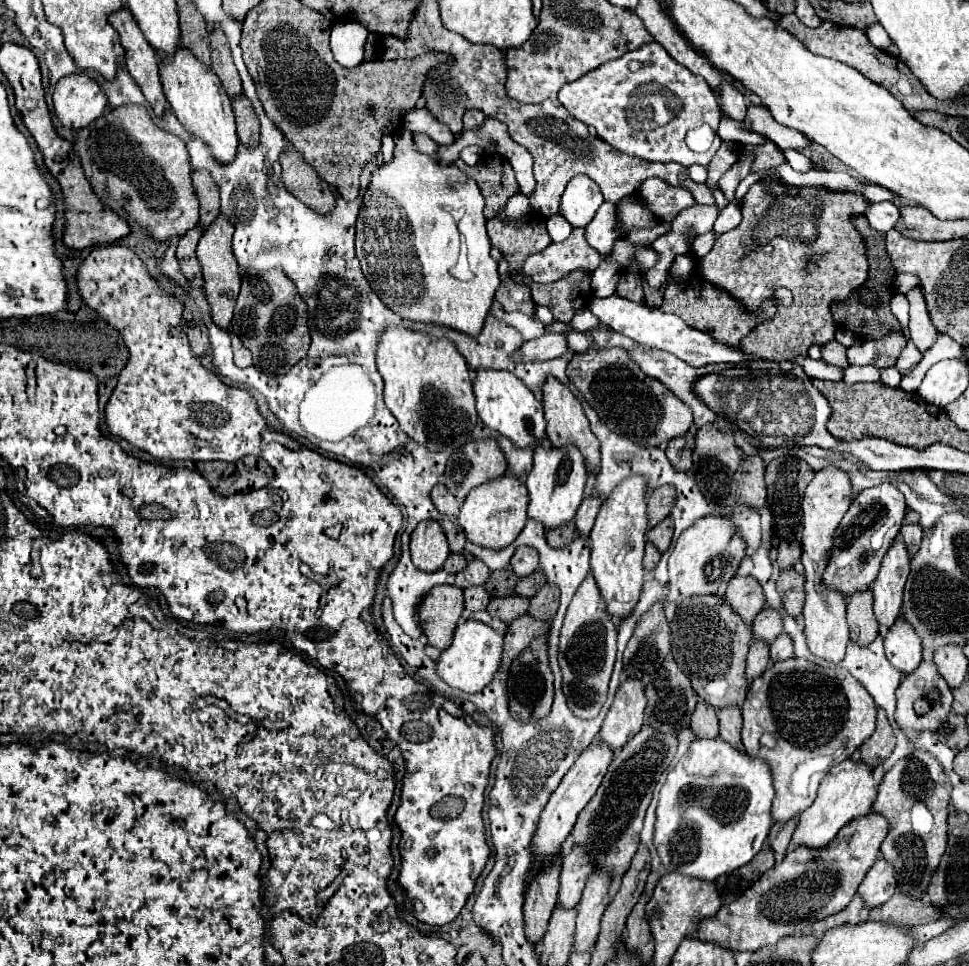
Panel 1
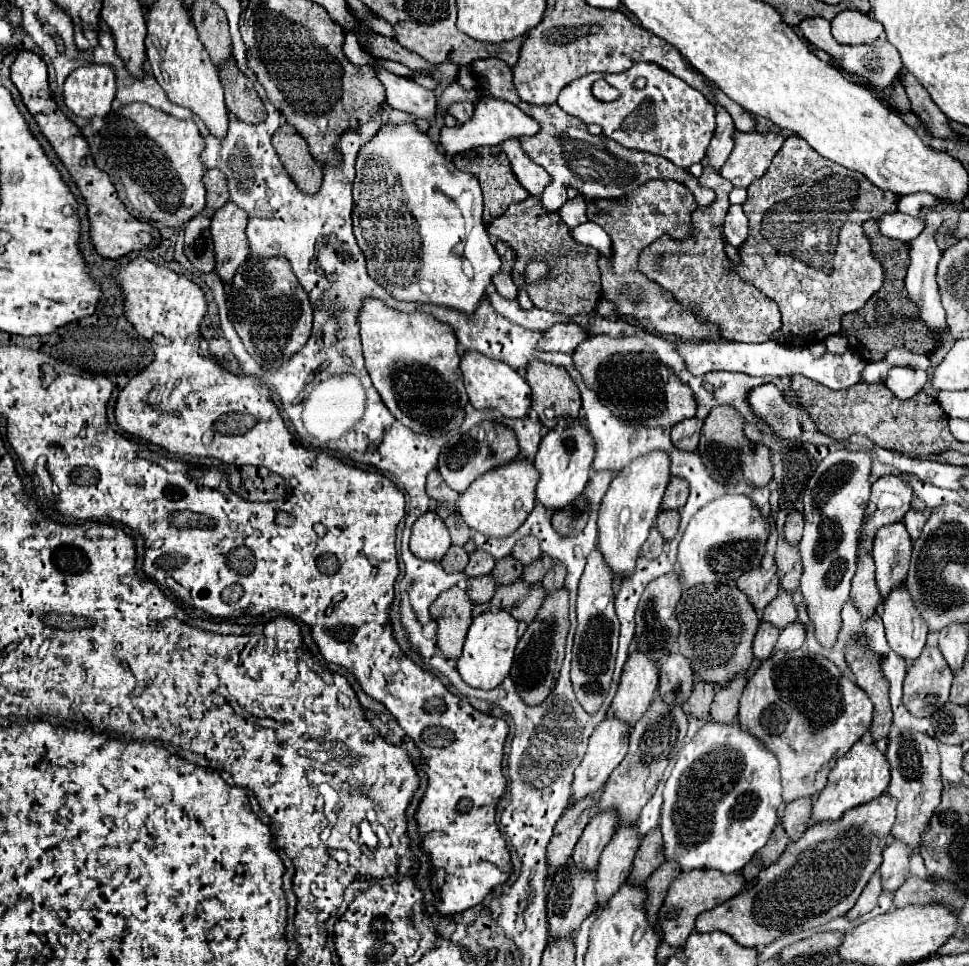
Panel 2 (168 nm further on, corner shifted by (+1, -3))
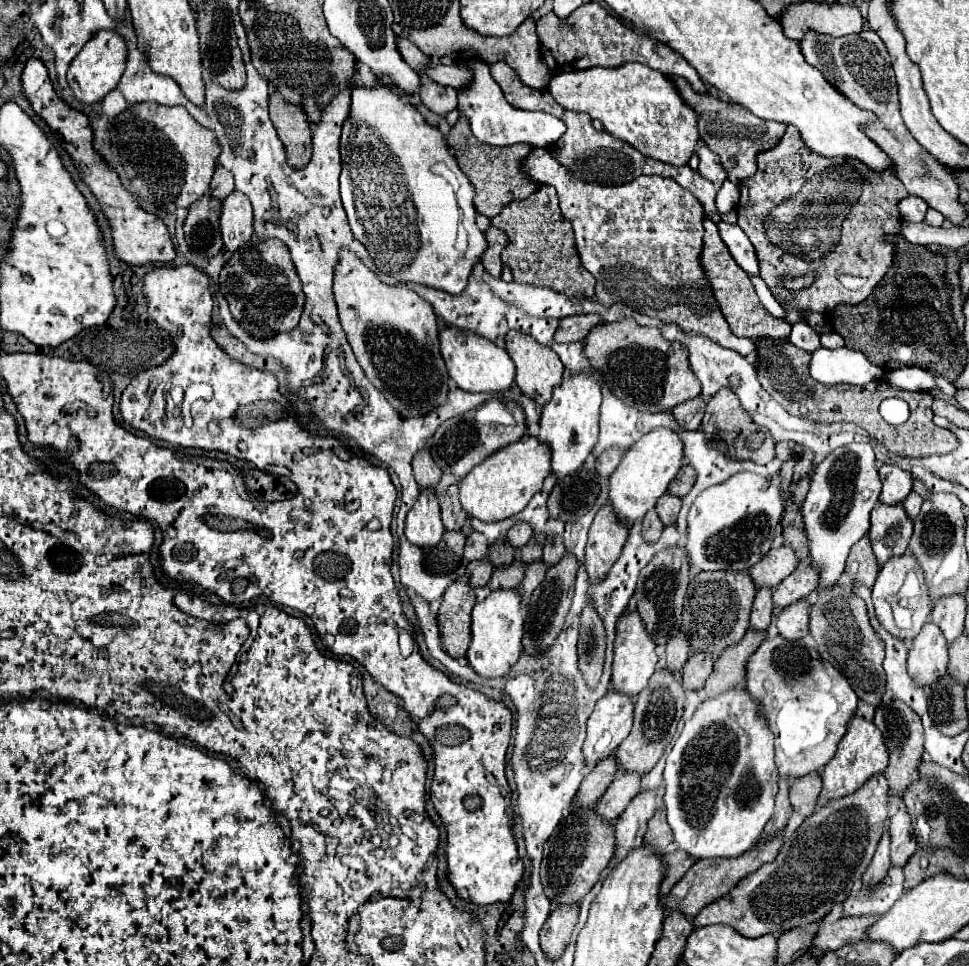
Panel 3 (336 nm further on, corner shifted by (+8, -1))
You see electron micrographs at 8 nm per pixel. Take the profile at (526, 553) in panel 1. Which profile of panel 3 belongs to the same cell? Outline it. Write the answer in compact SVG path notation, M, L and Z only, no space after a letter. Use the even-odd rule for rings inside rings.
M517 523L517 525L513 525L513 527L509 529L507 539L509 539L509 543L511 543L515 549L521 549L521 547L525 547L525 545L529 543L531 535L533 535L533 531L531 531L531 527L529 527L527 523Z

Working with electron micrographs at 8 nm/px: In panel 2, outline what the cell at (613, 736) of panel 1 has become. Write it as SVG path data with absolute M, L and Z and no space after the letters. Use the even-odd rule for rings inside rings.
M630 651L624 665L616 697L612 701L612 713L626 723L636 723L648 709L658 689L658 667L642 651Z

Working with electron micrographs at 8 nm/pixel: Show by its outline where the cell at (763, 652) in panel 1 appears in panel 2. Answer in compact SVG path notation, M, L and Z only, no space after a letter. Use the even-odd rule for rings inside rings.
M760 621L758 633L754 637L754 657L758 657L760 661L770 657L778 641L778 635L780 635L780 629L776 625L770 625L768 621Z

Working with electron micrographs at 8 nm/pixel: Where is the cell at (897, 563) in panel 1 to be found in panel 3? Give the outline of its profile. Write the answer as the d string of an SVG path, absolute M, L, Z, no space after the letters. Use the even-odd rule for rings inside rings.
M877 503L871 511L869 541L879 567L895 555L905 555L913 533L913 523L907 517L903 505Z

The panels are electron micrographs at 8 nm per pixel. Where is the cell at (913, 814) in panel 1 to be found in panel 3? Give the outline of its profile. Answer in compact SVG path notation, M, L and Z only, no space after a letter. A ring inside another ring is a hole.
M887 699L875 709L873 723L881 729L885 747L889 751L889 767L885 769L885 779L889 783L891 797L893 795L903 797L903 791L907 791L907 785L911 785L911 783L915 783L915 779L919 779L919 763L923 761L923 741L925 741L921 719L905 703Z

